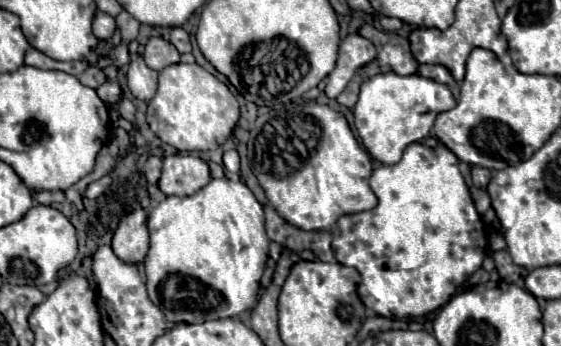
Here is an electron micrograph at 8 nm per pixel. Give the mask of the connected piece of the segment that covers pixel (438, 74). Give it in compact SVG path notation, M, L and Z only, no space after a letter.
M419 65L417 75L427 77L427 79L433 79L433 81L439 81L439 83L443 83L443 85L451 85L451 89L457 87L457 83L453 81L451 73L449 73L443 65Z

